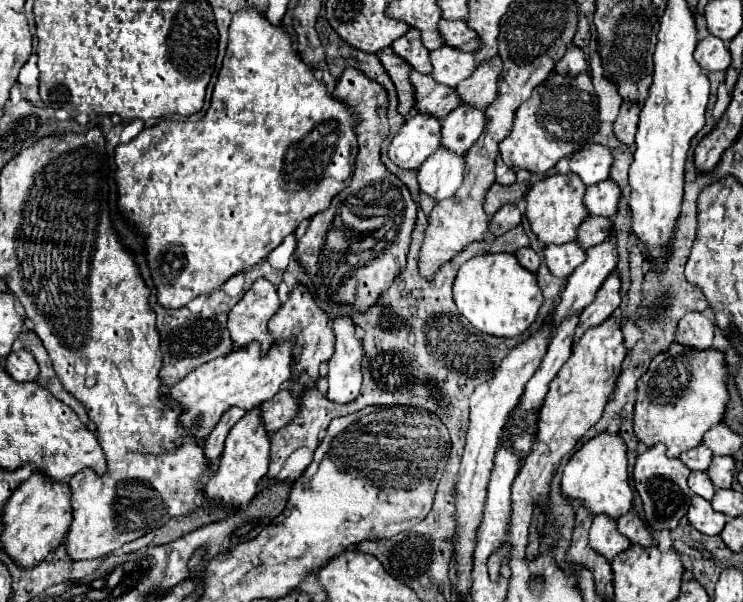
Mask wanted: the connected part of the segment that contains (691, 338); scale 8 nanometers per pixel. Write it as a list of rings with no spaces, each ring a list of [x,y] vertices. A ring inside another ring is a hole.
[[[690,312],[678,322],[676,342],[686,348],[692,350],[712,348],[712,338],[714,338],[714,324],[700,312]]]

